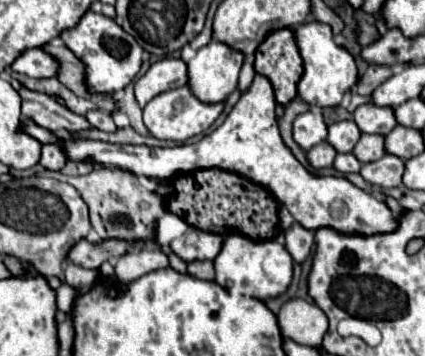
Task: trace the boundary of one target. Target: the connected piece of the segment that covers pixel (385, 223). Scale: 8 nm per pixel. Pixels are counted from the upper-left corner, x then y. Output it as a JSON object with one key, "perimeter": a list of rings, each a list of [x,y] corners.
{"perimeter":[[[256,75],[250,89],[242,93],[226,121],[210,135],[192,145],[178,147],[144,147],[144,145],[122,145],[104,143],[94,139],[60,139],[52,131],[36,125],[32,119],[20,121],[20,131],[38,139],[42,145],[60,143],[70,161],[94,161],[108,167],[118,167],[134,175],[148,179],[170,181],[178,175],[190,175],[202,169],[222,169],[242,175],[274,193],[278,201],[294,215],[294,219],[308,231],[330,227],[346,235],[382,235],[394,233],[400,225],[398,217],[388,209],[386,203],[376,201],[366,191],[358,189],[344,177],[314,177],[308,173],[296,157],[282,145],[282,137],[276,125],[276,99],[270,81],[264,75]]]}

